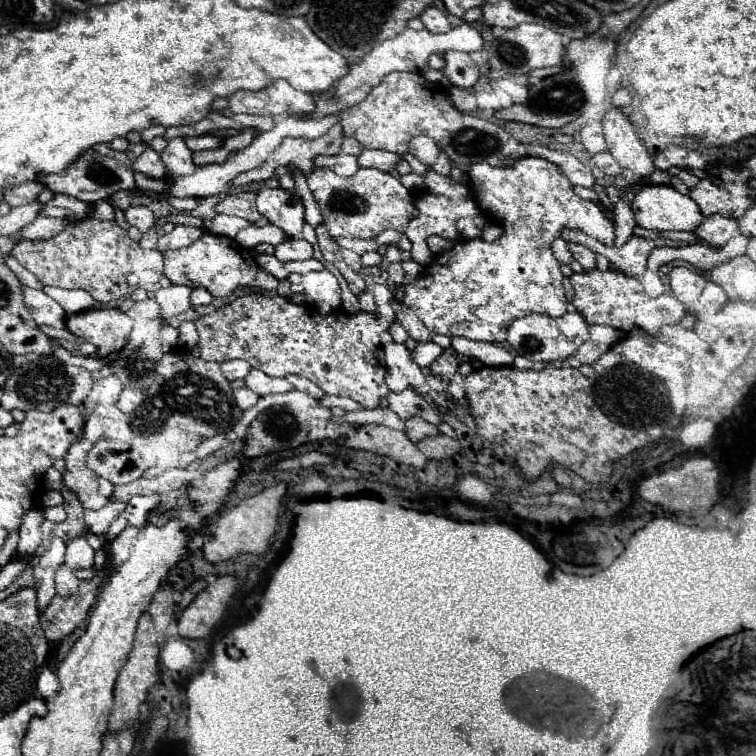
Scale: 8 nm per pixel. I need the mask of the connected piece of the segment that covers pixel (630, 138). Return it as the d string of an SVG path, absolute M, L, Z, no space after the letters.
M611 108L605 112L603 132L607 148L613 154L613 158L621 164L621 168L629 168L641 178L649 176L655 170L651 154L641 144L633 124L619 108Z

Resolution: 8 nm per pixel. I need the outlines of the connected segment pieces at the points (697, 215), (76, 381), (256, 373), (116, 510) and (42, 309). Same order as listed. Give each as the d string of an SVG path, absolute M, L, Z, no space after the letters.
M643 186L635 192L631 208L637 224L651 230L693 232L703 220L699 206L671 186Z
M79 370L79 374L73 376L73 390L69 394L69 402L73 402L73 404L83 402L85 396L91 392L91 386L93 386L91 372L89 370Z
M251 370L245 378L245 386L259 396L263 396L263 394L283 394L283 392L293 390L293 386L285 378L267 376L261 370Z
M109 502L105 508L101 510L85 510L85 524L97 534L105 534L111 526L111 522L123 512L125 504L123 502Z
M23 286L23 302L25 308L33 314L37 324L47 324L53 328L65 328L65 310L49 298L43 290L35 290L29 286Z

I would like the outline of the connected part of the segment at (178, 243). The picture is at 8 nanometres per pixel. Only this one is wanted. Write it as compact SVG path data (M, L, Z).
M175 226L169 234L163 234L157 242L157 248L161 252L173 250L173 248L183 248L193 244L197 238L201 238L207 232L207 228L197 228L197 226Z

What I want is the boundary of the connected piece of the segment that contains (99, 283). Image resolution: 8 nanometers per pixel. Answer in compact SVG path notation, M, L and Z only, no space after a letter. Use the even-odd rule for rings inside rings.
M85 218L79 224L71 224L49 240L19 240L11 250L11 256L31 270L45 286L81 288L99 304L107 304L127 294L127 274L139 254L139 242L131 240L125 228L117 226L115 220L99 218Z

